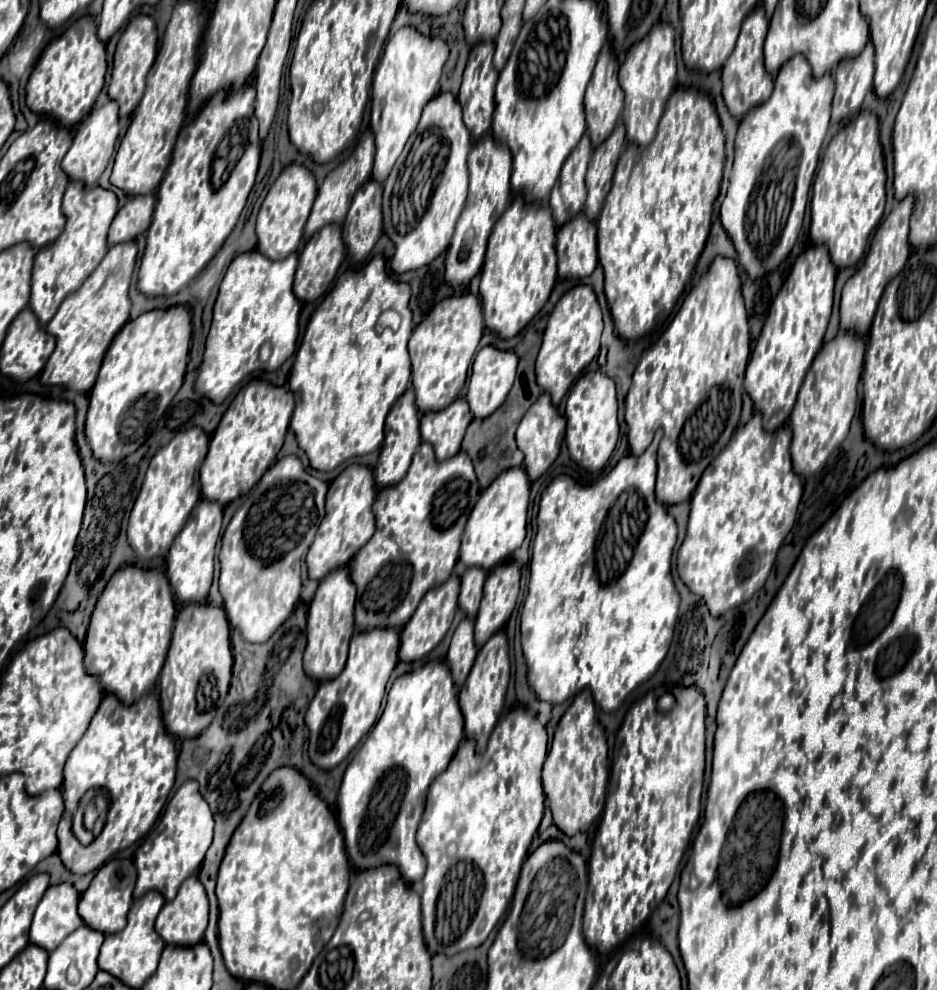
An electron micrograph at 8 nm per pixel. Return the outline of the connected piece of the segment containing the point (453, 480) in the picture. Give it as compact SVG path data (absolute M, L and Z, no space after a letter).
M428 442L418 446L406 478L378 492L374 502L376 532L354 556L354 562L348 564L350 578L358 588L356 630L402 630L424 594L442 586L442 582L452 576L460 552L462 530L478 494L480 486L466 452L438 462Z

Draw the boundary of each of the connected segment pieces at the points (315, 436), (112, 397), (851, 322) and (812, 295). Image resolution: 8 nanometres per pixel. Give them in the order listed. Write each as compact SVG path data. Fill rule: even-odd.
M374 256L364 268L344 272L330 294L322 300L306 326L302 344L288 378L288 388L294 394L296 408L290 428L296 434L298 446L306 452L310 466L320 472L332 472L342 462L378 450L384 442L384 420L392 404L408 390L410 358L408 340L414 330L412 312L408 308L410 286L396 282L386 274L384 256ZM384 310L396 310L402 316L400 330L390 338L378 338L376 322Z
M174 306L168 310L144 312L136 320L128 322L116 334L116 338L112 340L104 356L98 380L90 390L90 406L86 416L86 440L92 448L94 458L98 458L100 462L120 462L122 458L134 452L130 448L138 448L146 440L152 424L163 418L184 380L188 348L190 348L190 332L192 328L190 328L188 310L184 306Z
M906 196L896 206L896 210L892 210L888 214L888 218L880 224L880 228L876 230L876 234L872 238L870 252L866 254L862 268L846 282L846 286L842 290L842 302L840 302L840 328L844 332L854 332L858 336L866 336L870 332L874 312L878 308L878 302L880 302L880 296L882 296L886 284L890 282L890 278L894 278L904 268L904 264L910 256L908 220L912 214L912 206L914 206L914 196Z
M824 246L808 248L794 262L790 276L786 278L770 308L762 334L756 340L756 348L750 356L744 384L748 396L754 402L754 408L762 414L762 424L766 430L778 430L778 426L788 422L804 376L822 348L832 314L836 272L838 270L830 262L828 250Z

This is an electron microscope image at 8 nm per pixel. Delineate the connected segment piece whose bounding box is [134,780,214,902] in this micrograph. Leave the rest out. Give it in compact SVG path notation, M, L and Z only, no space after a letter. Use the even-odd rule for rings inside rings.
M188 780L184 782L174 798L166 804L162 818L150 830L142 846L136 850L134 864L138 870L138 882L134 890L134 898L142 898L146 892L160 892L168 902L176 898L178 886L194 876L200 870L200 864L206 856L206 850L212 844L212 830L214 818L210 806L198 792L198 782Z

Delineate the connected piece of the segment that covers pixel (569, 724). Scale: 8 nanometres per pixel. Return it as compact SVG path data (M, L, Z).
M584 690L574 698L572 706L558 722L552 748L548 752L542 770L544 794L550 800L554 824L566 836L586 832L590 824L602 814L606 800L606 786L608 786L606 760L608 760L608 746L604 730L596 720L596 704L592 694Z

